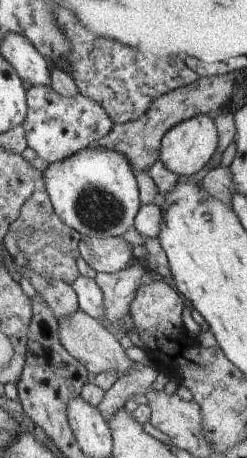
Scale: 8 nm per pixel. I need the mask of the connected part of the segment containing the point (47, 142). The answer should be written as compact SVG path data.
M34 86L26 90L27 116L24 120L24 132L28 147L48 165L77 154L80 150L95 146L113 128L114 122L94 100L81 96L64 97L56 93L51 86Z

